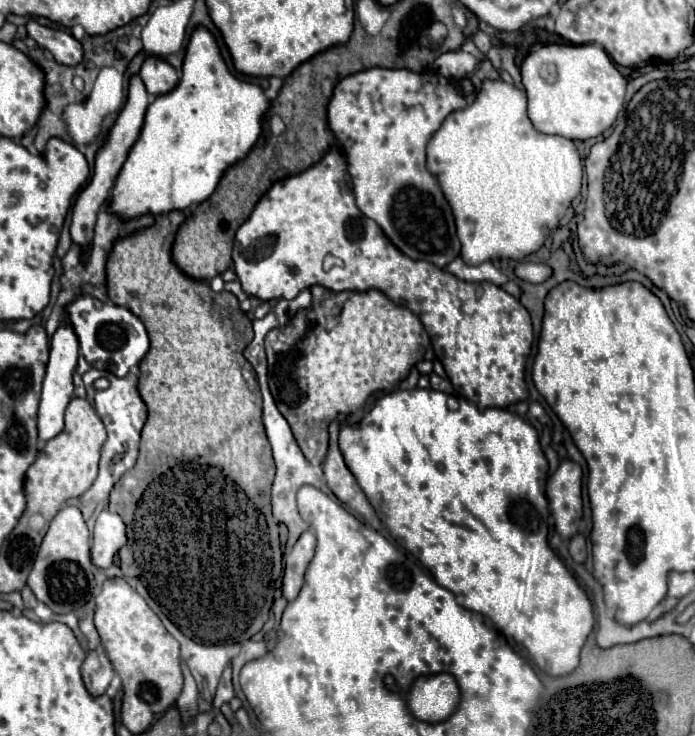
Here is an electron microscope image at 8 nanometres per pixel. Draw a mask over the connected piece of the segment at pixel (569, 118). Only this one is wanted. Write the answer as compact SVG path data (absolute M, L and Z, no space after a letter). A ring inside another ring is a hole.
M598 43L532 45L522 61L520 73L528 95L528 117L542 133L580 141L598 137L612 127L624 105L626 79Z

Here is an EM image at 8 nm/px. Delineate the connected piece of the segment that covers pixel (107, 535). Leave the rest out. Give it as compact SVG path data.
M102 511L94 525L94 539L92 539L92 561L94 565L106 569L114 563L116 553L128 541L126 525L118 513Z

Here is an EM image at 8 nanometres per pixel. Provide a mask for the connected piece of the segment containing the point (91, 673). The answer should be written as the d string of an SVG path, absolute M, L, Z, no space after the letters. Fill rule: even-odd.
M94 649L88 651L84 663L82 663L82 679L86 683L86 689L92 695L102 695L110 681L114 677L114 667L110 663L110 659L104 655L104 649Z

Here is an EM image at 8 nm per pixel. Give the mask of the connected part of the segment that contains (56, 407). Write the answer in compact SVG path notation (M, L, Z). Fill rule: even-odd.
M62 323L54 335L50 337L50 361L46 369L46 379L42 387L42 401L40 401L40 411L38 411L38 439L40 441L50 441L64 429L64 411L72 399L72 375L78 367L78 343L76 343L76 333L68 323Z

